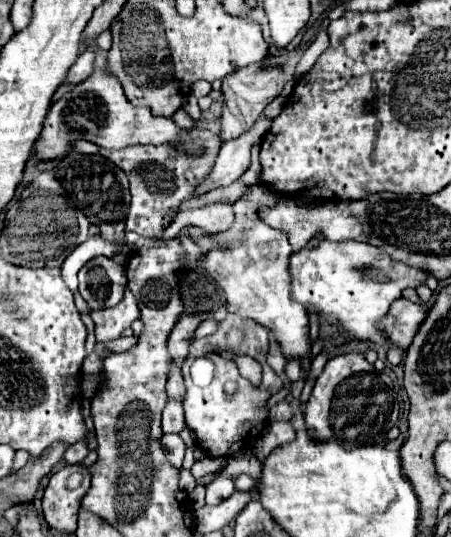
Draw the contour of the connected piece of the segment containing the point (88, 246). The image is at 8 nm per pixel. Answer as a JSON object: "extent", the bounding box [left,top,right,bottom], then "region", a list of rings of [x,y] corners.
{"extent":[62,236,120,292],"region":[[[100,236],[88,238],[88,240],[82,242],[80,246],[76,246],[76,248],[70,252],[70,256],[64,260],[64,264],[62,264],[62,278],[64,278],[64,282],[70,286],[72,292],[76,292],[76,290],[78,290],[78,278],[76,278],[76,274],[78,274],[78,270],[80,270],[88,260],[92,260],[92,258],[96,258],[96,256],[112,258],[112,256],[116,256],[118,252],[120,252],[118,242],[110,242],[110,240],[104,240],[104,238],[100,238]]]}

